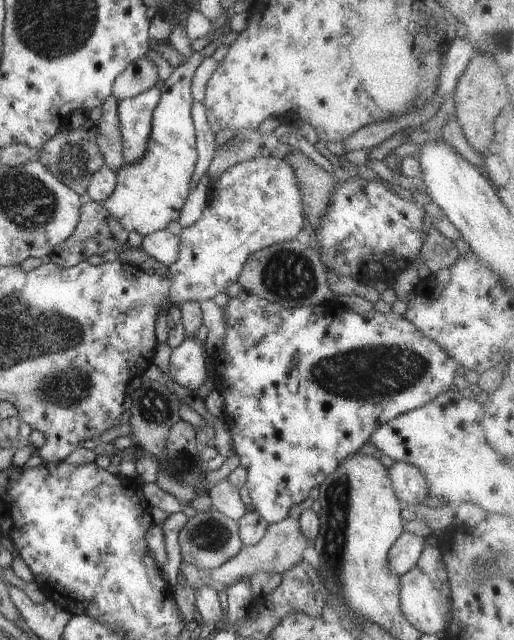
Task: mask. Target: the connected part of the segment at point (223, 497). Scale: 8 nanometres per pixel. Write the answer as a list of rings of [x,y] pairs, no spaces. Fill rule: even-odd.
[[[223,478],[212,487],[212,490],[205,492],[211,498],[212,508],[219,511],[224,517],[237,522],[246,513],[239,489],[232,486],[228,478]]]

